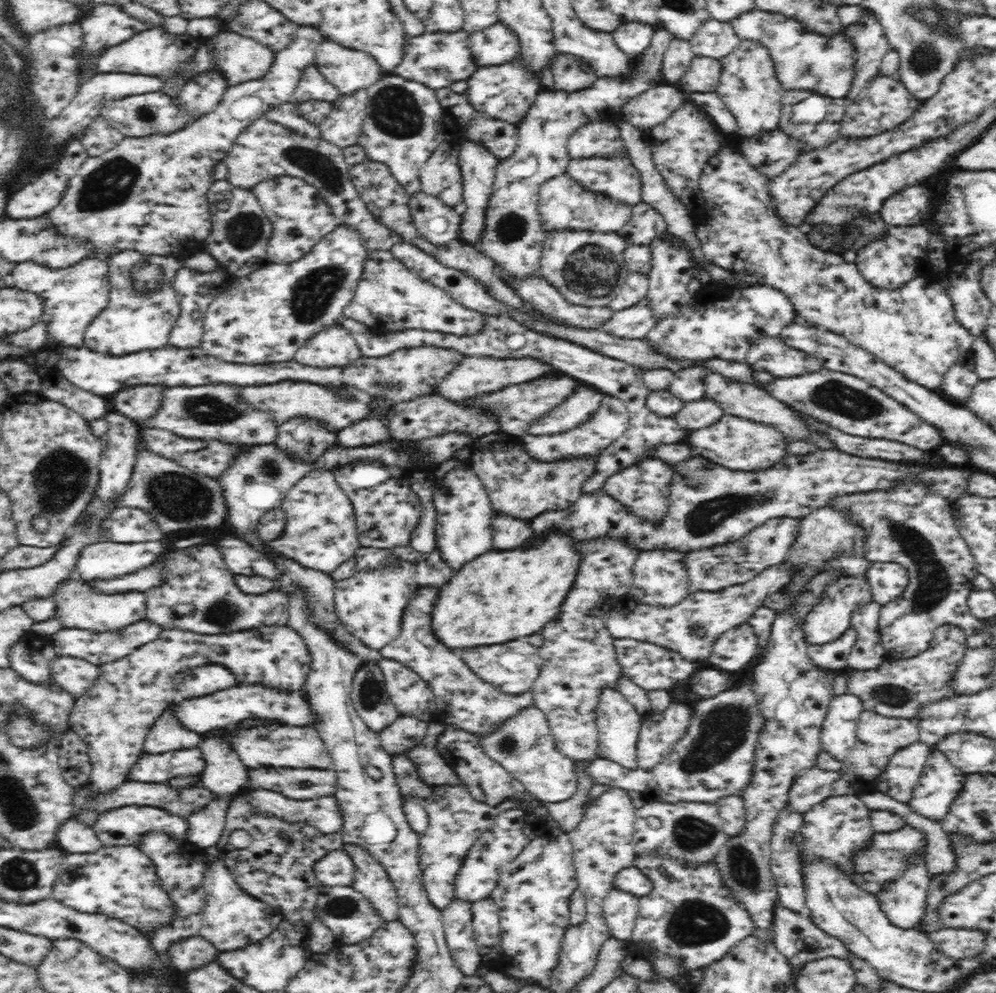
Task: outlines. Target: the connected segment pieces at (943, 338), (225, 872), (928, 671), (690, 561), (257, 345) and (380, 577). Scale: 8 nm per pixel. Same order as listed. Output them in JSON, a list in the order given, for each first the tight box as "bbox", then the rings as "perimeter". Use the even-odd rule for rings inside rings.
[{"bbox":[695,146,975,391],"perimeter":[[[730,146],[722,147],[708,159],[700,178],[704,212],[695,220],[699,243],[707,261],[730,272],[754,275],[763,284],[786,295],[794,306],[796,316],[808,325],[842,335],[900,372],[907,380],[938,391],[943,377],[958,356],[971,349],[975,339],[955,317],[946,285],[929,276],[910,280],[895,289],[872,286],[864,280],[854,263],[845,260],[843,254],[829,253],[810,245],[804,229],[786,223],[778,215],[770,198],[769,180]]]},{"bbox":[199,852,283,952],"perimeter":[[[221,852],[216,861],[207,864],[202,886],[206,893],[202,928],[199,936],[209,940],[220,952],[240,949],[266,938],[278,926],[283,919],[282,913],[274,907],[270,907],[264,901],[254,897],[238,883],[230,873],[230,869],[224,864],[224,853]]]},{"bbox":[846,624,966,722],"perimeter":[[[945,624],[934,632],[928,648],[909,659],[885,660],[874,670],[847,669],[846,692],[856,695],[864,710],[876,712],[889,718],[904,718],[914,722],[919,718],[919,710],[924,704],[938,702],[956,696],[952,678],[966,654],[966,635],[960,627]]]},{"bbox":[682,516,801,592],"perimeter":[[[793,516],[773,518],[750,530],[748,534],[733,543],[686,552],[682,562],[686,564],[686,571],[688,571],[686,576],[688,577],[688,592],[718,592],[729,586],[744,584],[758,576],[762,570],[785,562],[789,557],[789,548],[796,540],[800,521],[801,518]]]},{"bbox":[200,225,369,364],"perimeter":[[[337,225],[332,233],[322,237],[314,247],[301,260],[290,262],[290,264],[270,264],[262,266],[257,272],[250,274],[246,277],[232,277],[226,290],[223,294],[216,296],[207,312],[204,316],[204,334],[200,346],[204,349],[204,352],[210,356],[222,359],[226,362],[238,363],[238,364],[268,364],[268,363],[281,363],[288,360],[294,360],[294,356],[298,348],[302,348],[304,344],[318,332],[322,332],[324,328],[328,328],[332,325],[340,324],[344,319],[345,309],[350,305],[350,302],[354,299],[356,286],[362,279],[364,273],[364,266],[366,260],[369,258],[369,251],[365,246],[365,240],[358,233],[358,229],[354,229],[348,225]]]},{"bbox":[335,548,454,651],"perimeter":[[[438,548],[423,555],[419,561],[398,561],[385,567],[356,571],[354,576],[335,583],[335,613],[346,630],[368,648],[379,651],[398,636],[404,608],[418,588],[440,588],[450,580],[450,574],[454,574]]]}]

